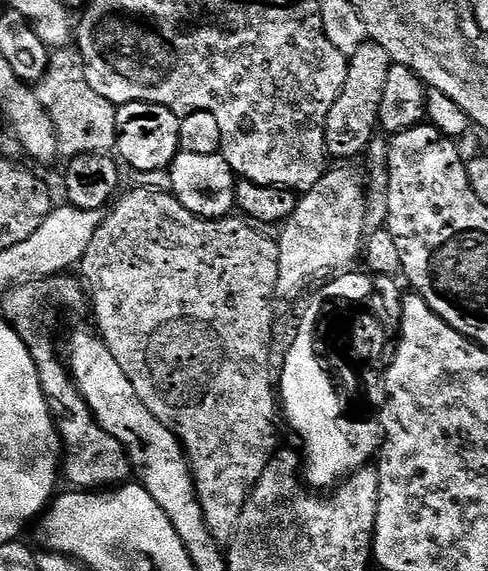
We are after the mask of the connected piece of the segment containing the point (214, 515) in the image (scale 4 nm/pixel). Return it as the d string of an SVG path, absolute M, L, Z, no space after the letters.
M135 188L132 192L125 192L114 201L97 234L93 234L89 250L85 250L81 261L81 269L83 268L81 280L89 293L89 304L95 307L98 335L105 342L105 346L109 346L109 354L117 358L121 370L125 370L125 378L133 382L137 398L145 402L153 418L160 420L183 445L183 451L187 454L187 463L191 465L191 472L195 478L195 491L199 493L205 522L216 540L227 542L238 529L243 508L251 499L251 489L255 487L261 474L265 474L271 457L277 451L277 443L275 444L277 388L273 383L273 372L271 376L271 323L275 320L275 304L277 305L275 287L279 269L279 245L272 237L270 240L269 237L262 236L259 233L262 231L252 226L246 219L207 220L198 217L197 214L187 210L170 191L158 192L155 188Z

